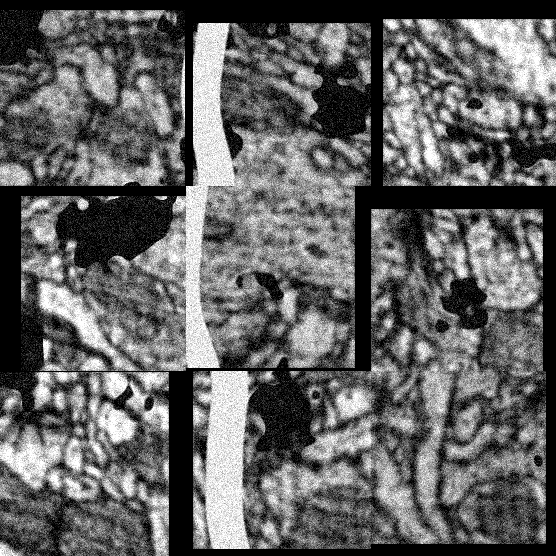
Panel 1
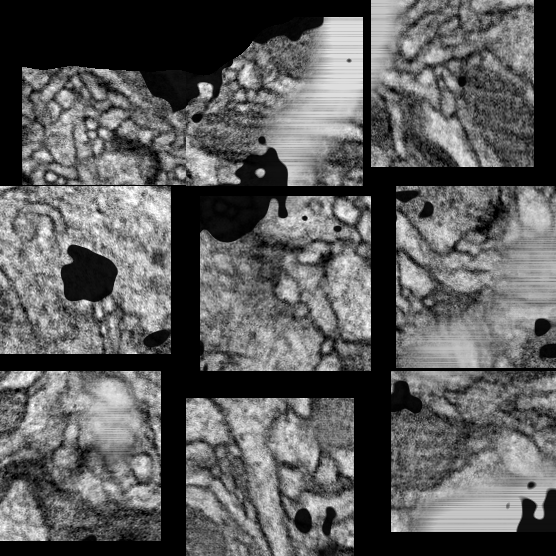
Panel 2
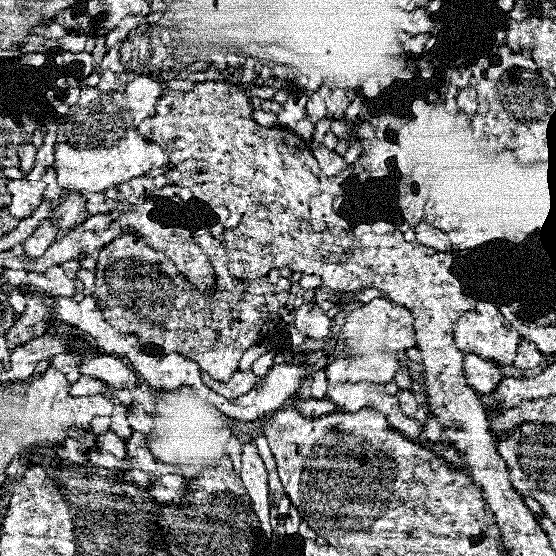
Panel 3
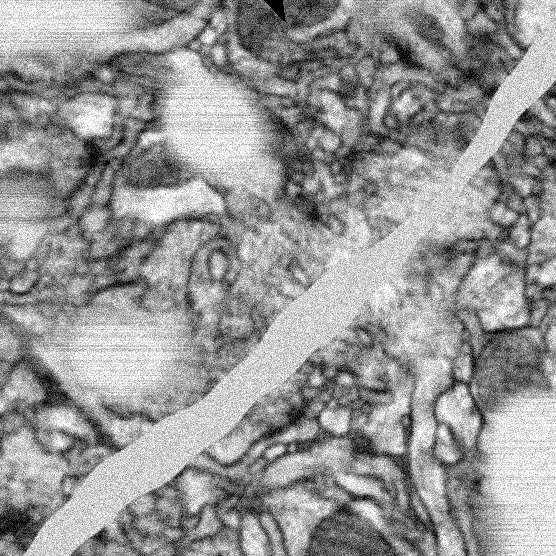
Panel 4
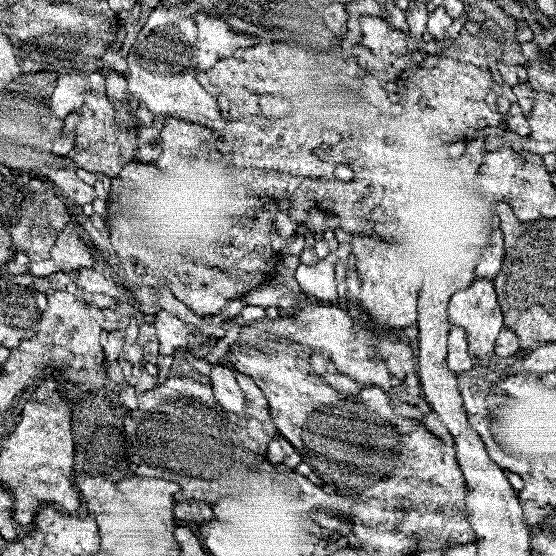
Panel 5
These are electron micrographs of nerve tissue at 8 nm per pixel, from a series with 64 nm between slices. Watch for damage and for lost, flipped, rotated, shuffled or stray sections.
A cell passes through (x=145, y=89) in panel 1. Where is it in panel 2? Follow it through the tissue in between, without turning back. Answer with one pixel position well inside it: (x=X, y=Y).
(x=202, y=166)

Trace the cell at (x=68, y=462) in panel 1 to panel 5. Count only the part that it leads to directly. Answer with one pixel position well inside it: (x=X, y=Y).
(x=132, y=353)

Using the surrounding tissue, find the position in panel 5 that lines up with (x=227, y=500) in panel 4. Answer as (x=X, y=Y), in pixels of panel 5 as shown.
(x=198, y=349)

